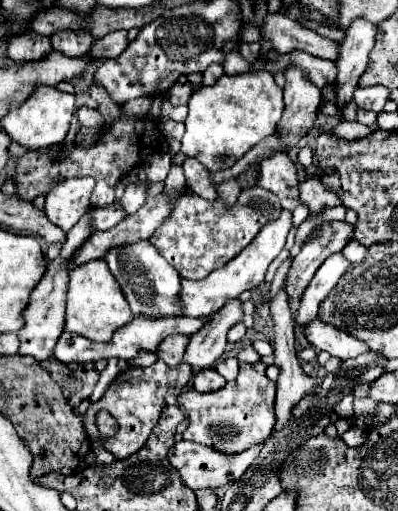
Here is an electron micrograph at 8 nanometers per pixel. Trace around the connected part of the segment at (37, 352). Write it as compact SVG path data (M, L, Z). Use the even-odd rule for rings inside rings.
M88 211L68 233L66 233L66 241L62 245L62 251L56 259L48 261L48 271L42 277L42 281L38 283L38 287L32 291L30 295L30 303L24 311L24 319L26 325L18 331L18 339L20 339L20 353L22 355L30 355L38 361L44 361L48 357L52 357L54 347L58 343L60 333L64 331L64 307L66 307L66 289L68 289L68 281L70 281L70 265L74 255L78 253L78 249L90 239L90 235L94 233L92 229L92 213Z

